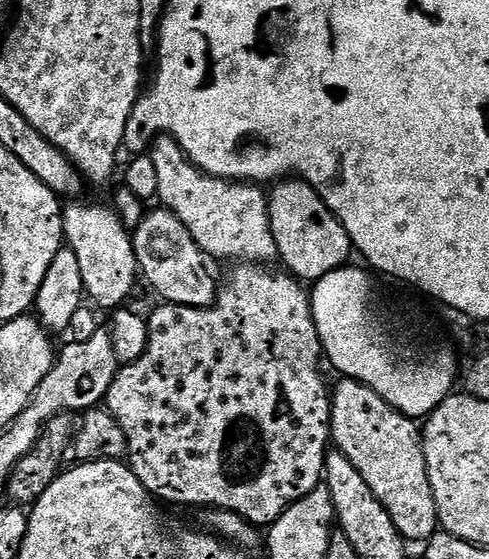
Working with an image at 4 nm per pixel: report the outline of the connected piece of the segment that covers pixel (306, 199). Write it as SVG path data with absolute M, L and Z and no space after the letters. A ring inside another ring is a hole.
M282 180L273 190L268 198L272 236L276 236L280 262L287 266L283 267L293 277L313 284L328 276L328 272L338 270L351 261L352 247L348 232L328 204L324 204L316 188L301 180Z

